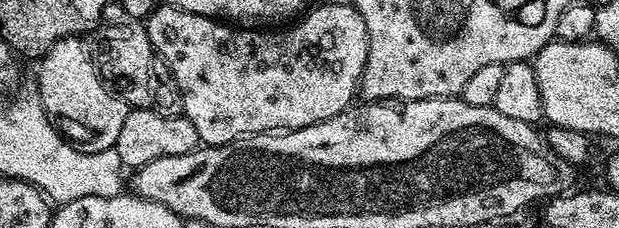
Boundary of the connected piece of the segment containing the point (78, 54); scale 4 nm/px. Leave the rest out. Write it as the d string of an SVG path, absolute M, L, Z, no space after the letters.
M68 36L55 42L40 57L37 68L37 89L35 95L41 101L41 109L53 123L53 127L66 140L80 147L83 152L102 152L116 145L119 130L123 130L123 118L127 105L120 96L111 91L110 85L103 79L95 52L84 44L81 36Z

